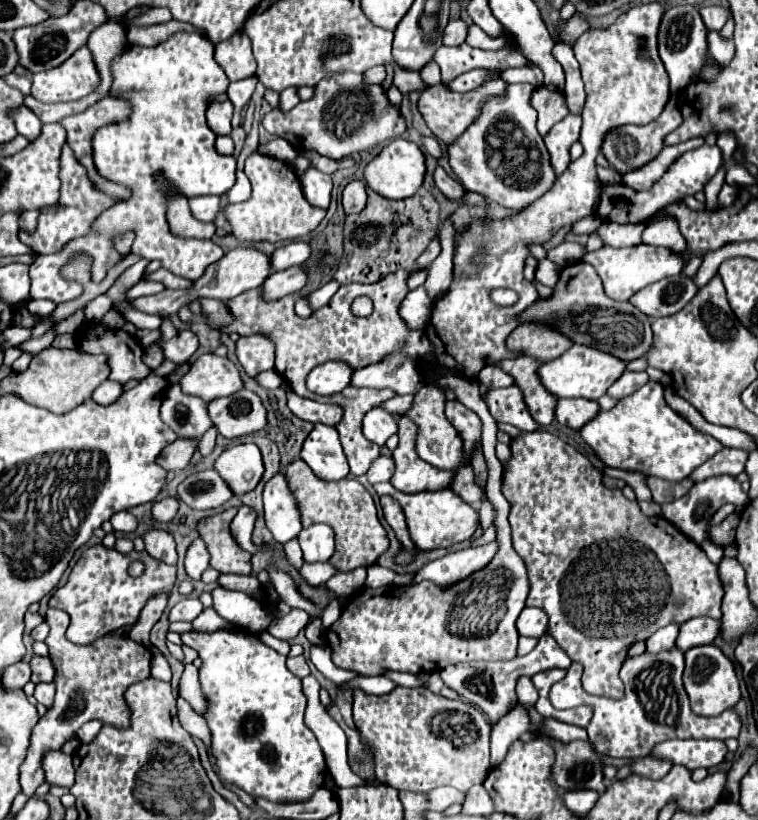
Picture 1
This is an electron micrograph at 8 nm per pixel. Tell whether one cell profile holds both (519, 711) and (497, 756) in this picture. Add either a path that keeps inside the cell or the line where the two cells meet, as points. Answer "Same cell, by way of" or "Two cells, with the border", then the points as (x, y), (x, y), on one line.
Same cell, by way of (506, 734)

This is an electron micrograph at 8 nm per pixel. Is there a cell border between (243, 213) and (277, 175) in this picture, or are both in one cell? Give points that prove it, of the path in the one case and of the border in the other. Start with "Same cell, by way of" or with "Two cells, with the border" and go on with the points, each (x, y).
Same cell, by way of (262, 196)

